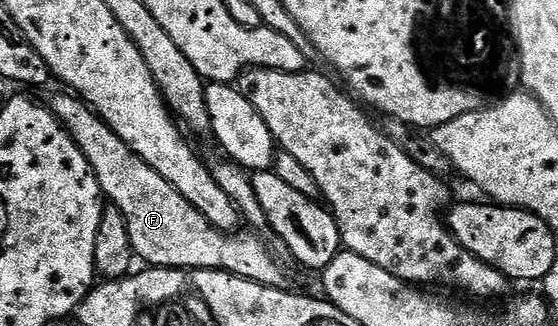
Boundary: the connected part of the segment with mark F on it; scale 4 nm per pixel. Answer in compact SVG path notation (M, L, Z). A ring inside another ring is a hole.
M61 92L47 102L53 115L87 156L101 186L101 193L123 212L127 232L131 232L131 248L146 267L169 266L173 270L226 270L240 278L264 286L284 287L285 270L269 251L264 237L256 233L225 234L216 230L155 168L148 166L132 148L73 92Z

